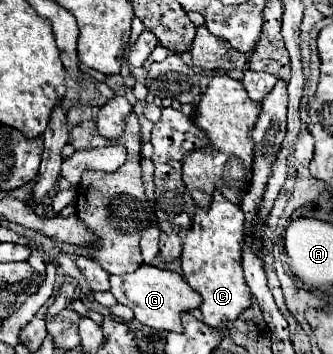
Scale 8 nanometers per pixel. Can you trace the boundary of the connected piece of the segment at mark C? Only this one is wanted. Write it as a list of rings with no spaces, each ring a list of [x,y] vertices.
[[[214,191],[210,209],[196,209],[190,229],[182,229],[184,251],[180,255],[186,281],[202,295],[202,321],[210,327],[218,327],[224,321],[234,321],[242,309],[250,307],[250,291],[242,275],[240,255],[244,241],[244,211],[224,199],[220,191]]]

